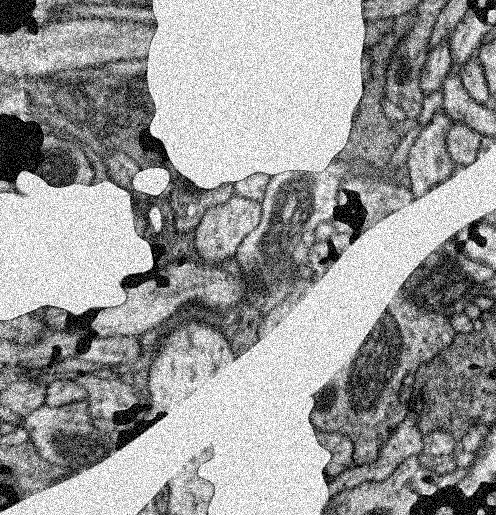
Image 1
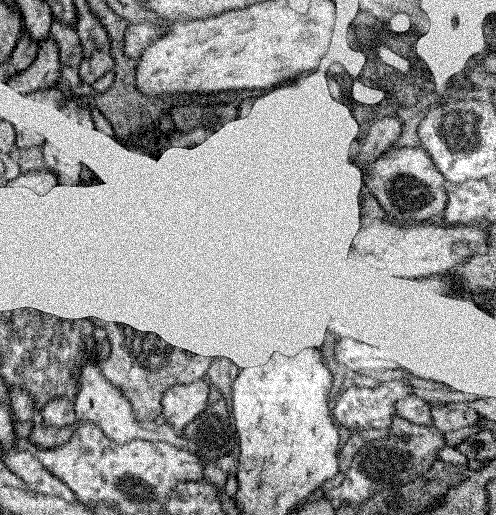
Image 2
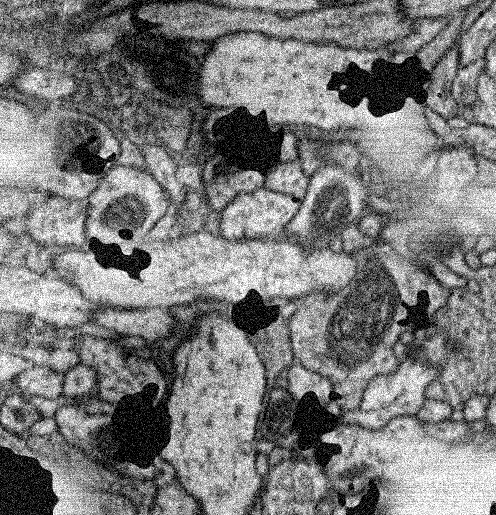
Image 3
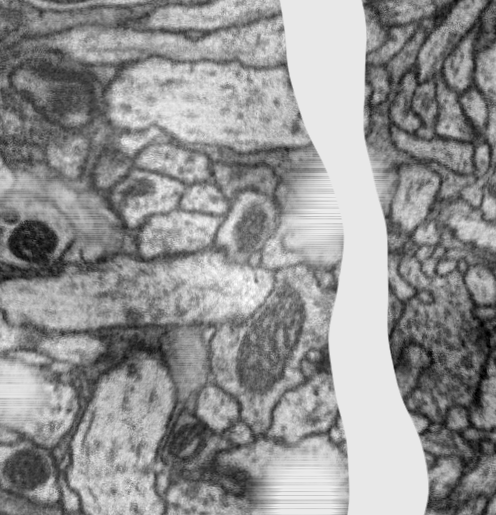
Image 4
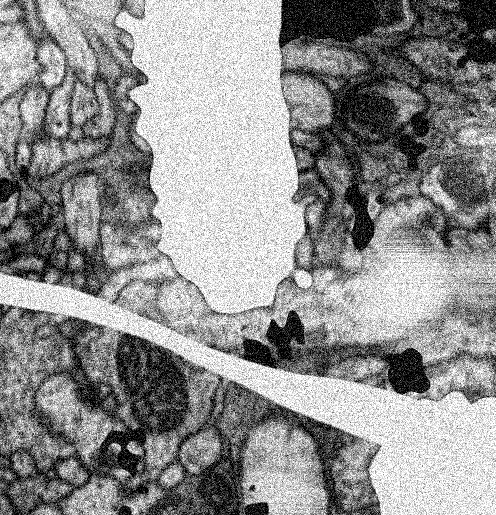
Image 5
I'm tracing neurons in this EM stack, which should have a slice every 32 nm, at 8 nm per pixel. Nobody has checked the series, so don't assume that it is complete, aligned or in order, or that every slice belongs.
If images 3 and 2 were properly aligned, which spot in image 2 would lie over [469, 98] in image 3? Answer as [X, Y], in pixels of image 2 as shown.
[67, 66]

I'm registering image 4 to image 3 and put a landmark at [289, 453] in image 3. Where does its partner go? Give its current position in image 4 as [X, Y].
[190, 475]

